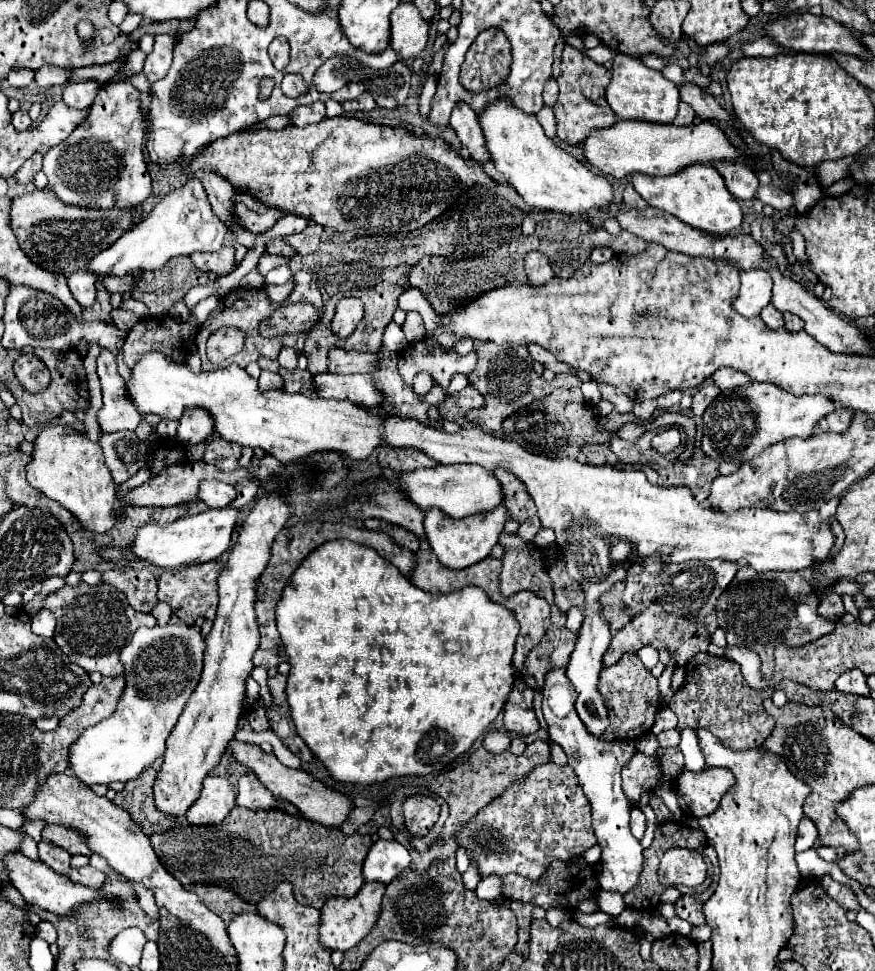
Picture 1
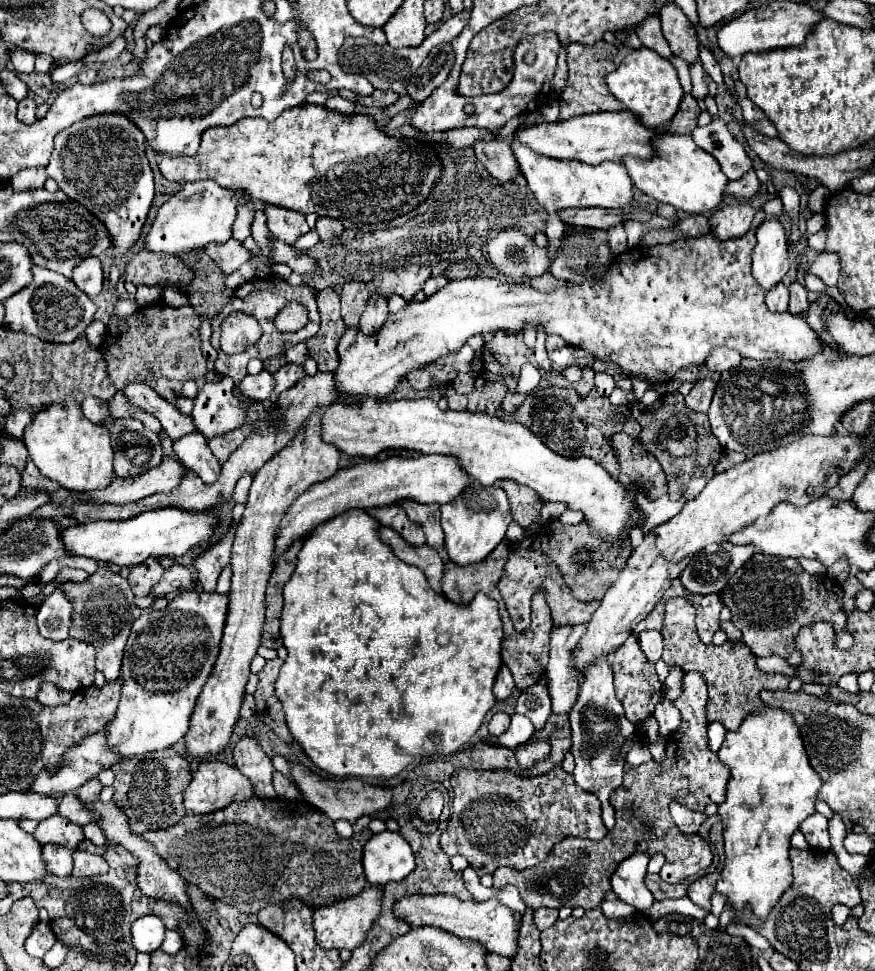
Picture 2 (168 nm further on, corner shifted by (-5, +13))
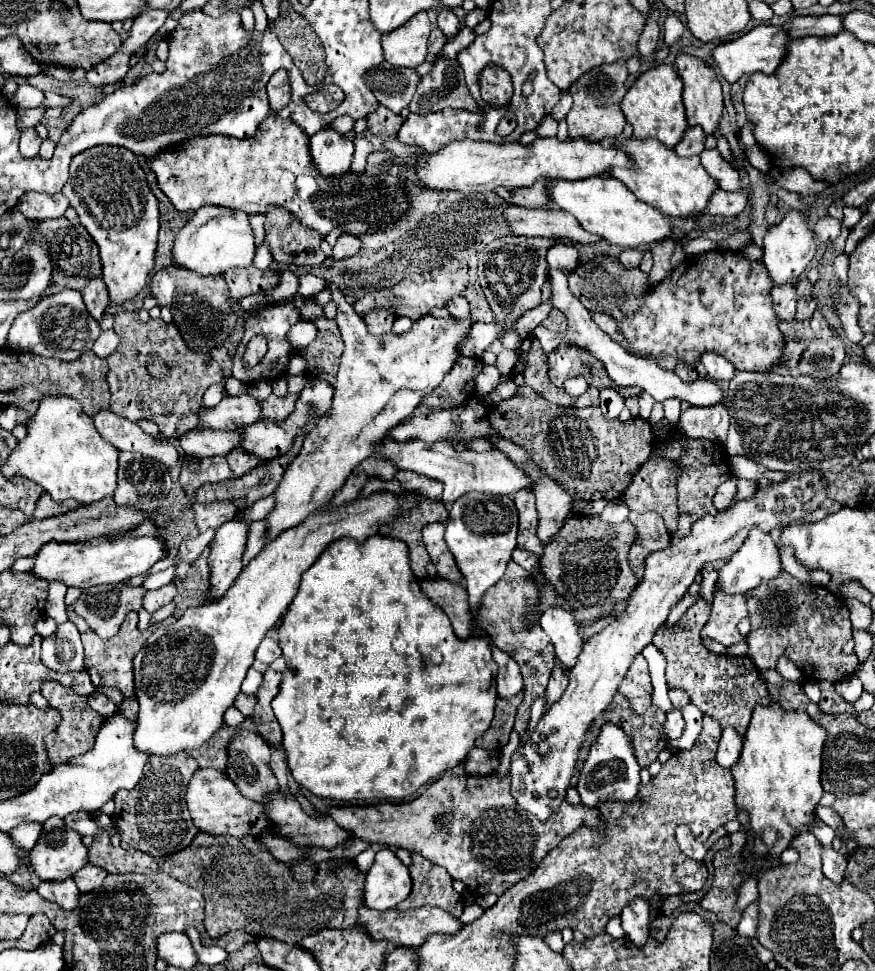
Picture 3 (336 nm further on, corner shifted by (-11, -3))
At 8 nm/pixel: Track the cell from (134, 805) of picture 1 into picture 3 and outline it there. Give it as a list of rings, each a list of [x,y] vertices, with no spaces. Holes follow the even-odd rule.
[[[180,752],[180,756],[170,756],[168,760],[154,756],[144,766],[144,774],[136,788],[116,792],[116,810],[112,814],[112,822],[120,832],[122,848],[136,848],[152,856],[168,856],[192,842],[198,828],[194,826],[184,804],[184,794],[196,770],[198,762],[188,752]]]

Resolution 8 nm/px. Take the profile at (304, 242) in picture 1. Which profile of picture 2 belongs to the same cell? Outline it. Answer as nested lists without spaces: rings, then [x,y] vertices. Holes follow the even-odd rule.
[[[318,218],[316,230],[318,230],[318,234],[320,234],[322,240],[328,240],[328,238],[342,236],[344,226],[342,226],[340,220],[334,220],[334,218]]]

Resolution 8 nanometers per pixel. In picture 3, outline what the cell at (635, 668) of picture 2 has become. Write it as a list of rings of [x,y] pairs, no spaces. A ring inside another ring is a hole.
[[[640,654],[632,662],[632,668],[628,668],[628,676],[624,676],[618,692],[628,698],[632,714],[644,714],[650,708],[650,696],[652,696],[652,686],[650,686],[650,674],[648,674],[648,662]]]

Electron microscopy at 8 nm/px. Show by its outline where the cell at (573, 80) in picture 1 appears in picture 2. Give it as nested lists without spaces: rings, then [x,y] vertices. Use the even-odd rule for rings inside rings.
[[[600,40],[594,46],[582,46],[582,44],[570,44],[568,46],[568,80],[566,88],[562,90],[558,102],[560,102],[560,120],[570,120],[578,114],[594,114],[594,112],[618,112],[624,110],[624,106],[608,92],[606,86],[606,74],[610,74],[616,64],[612,62],[614,54],[618,52],[616,46]]]

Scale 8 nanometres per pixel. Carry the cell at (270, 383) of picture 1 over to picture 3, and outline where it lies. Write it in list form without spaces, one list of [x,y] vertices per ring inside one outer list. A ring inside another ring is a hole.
[[[226,396],[218,406],[202,410],[200,424],[204,428],[214,428],[214,430],[234,430],[236,426],[248,426],[260,420],[262,406],[260,402],[250,396]]]

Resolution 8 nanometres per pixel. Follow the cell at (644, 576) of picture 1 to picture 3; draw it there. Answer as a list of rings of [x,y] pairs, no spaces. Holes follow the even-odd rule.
[[[812,468],[796,470],[786,480],[758,488],[750,498],[738,500],[736,504],[720,510],[716,516],[704,514],[698,522],[694,522],[688,536],[664,550],[652,552],[646,558],[642,582],[632,590],[624,612],[620,612],[602,632],[586,640],[576,666],[570,670],[570,684],[564,696],[540,718],[530,740],[512,754],[512,796],[522,808],[540,820],[548,820],[548,816],[556,812],[560,802],[566,798],[570,776],[576,770],[578,750],[582,746],[586,726],[608,708],[634,656],[650,644],[652,636],[666,622],[672,606],[680,602],[698,572],[710,562],[732,556],[744,544],[752,528],[772,532],[788,526],[790,522],[802,522],[828,498],[826,488],[828,482],[822,472]]]

